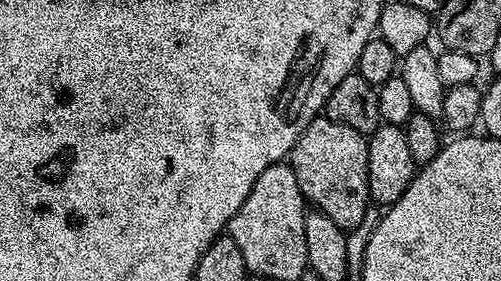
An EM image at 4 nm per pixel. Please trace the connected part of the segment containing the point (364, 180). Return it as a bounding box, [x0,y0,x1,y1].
[289,114,372,230]

